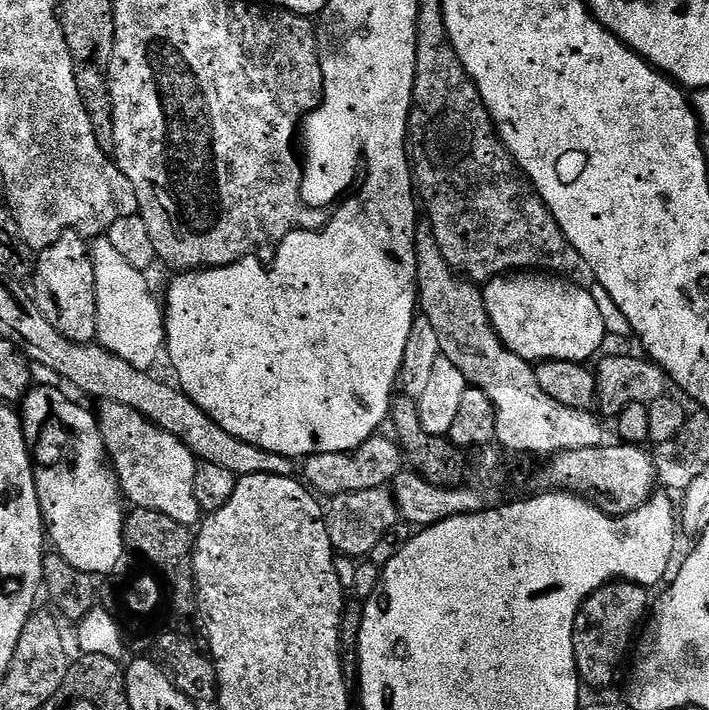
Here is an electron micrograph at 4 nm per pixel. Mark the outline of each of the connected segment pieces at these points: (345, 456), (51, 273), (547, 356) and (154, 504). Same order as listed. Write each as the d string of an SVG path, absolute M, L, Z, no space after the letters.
M374 435L352 452L307 457L302 464L302 480L309 489L315 490L321 497L331 498L358 490L388 488L395 481L398 473L405 471L405 468L406 461L403 452L400 451L399 443L388 442Z
M78 232L62 234L58 242L54 242L36 256L35 280L34 299L46 322L50 322L50 326L54 326L54 330L58 330L62 338L70 338L70 342L93 343L97 339L100 327L94 262L89 241Z
M525 270L506 276L495 276L483 285L484 309L501 342L518 358L529 362L561 360L584 364L604 344L608 328L604 325L604 312L600 304L584 288L571 284L571 279L557 278L552 274L537 274Z
M105 400L99 408L102 442L120 480L123 499L129 505L166 514L166 518L174 518L174 522L179 524L199 525L202 513L198 498L194 498L194 474L198 463L194 453L182 441L174 438L174 434L150 422L138 414L138 410L122 406L122 402Z

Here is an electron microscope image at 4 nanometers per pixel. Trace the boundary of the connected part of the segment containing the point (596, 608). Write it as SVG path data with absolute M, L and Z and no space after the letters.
M617 579L610 584L603 584L597 592L584 599L584 605L578 610L574 630L572 631L572 645L574 646L574 658L576 659L576 675L585 685L592 688L608 688L616 680L616 671L624 660L624 655L629 655L634 641L637 639L636 627L645 623L650 612L650 600L648 604L649 589L643 584L629 584L627 580Z

